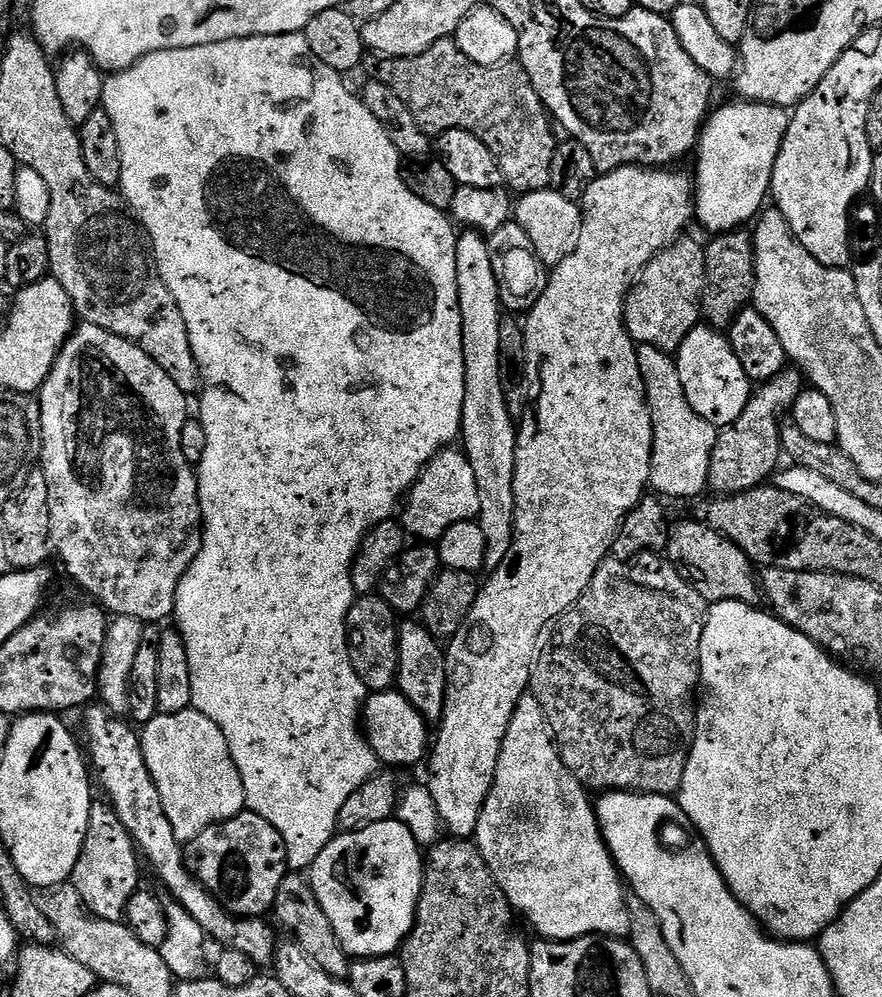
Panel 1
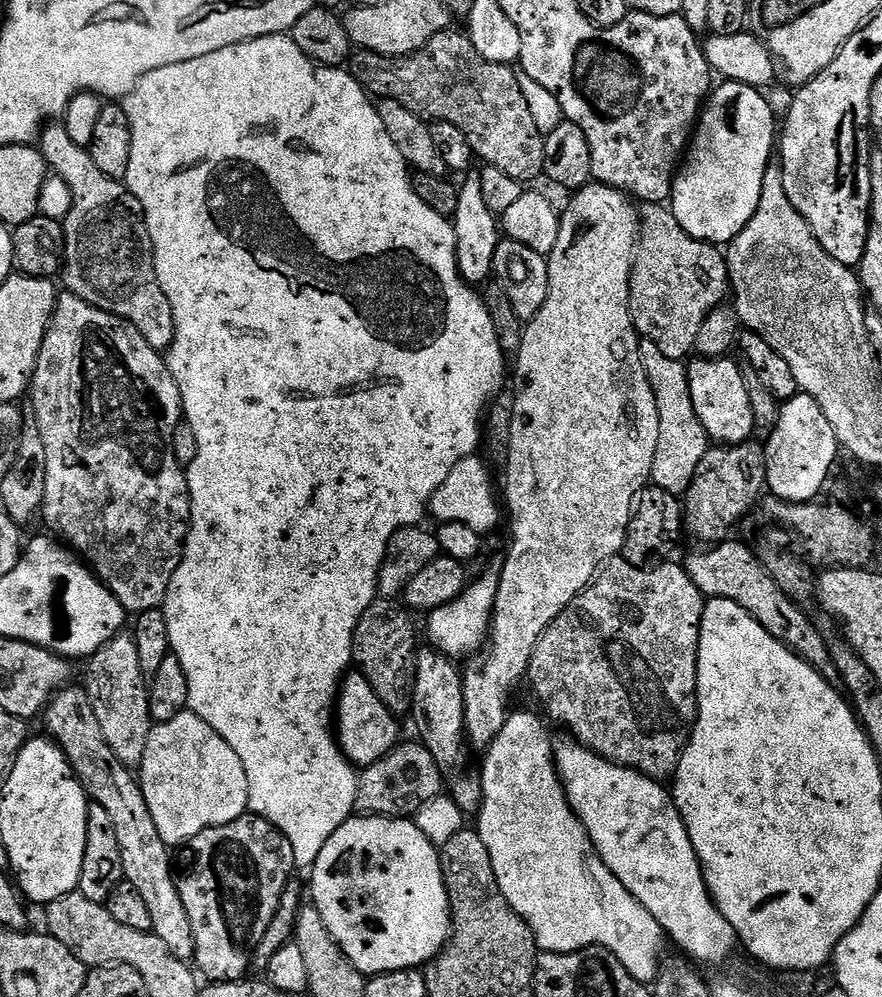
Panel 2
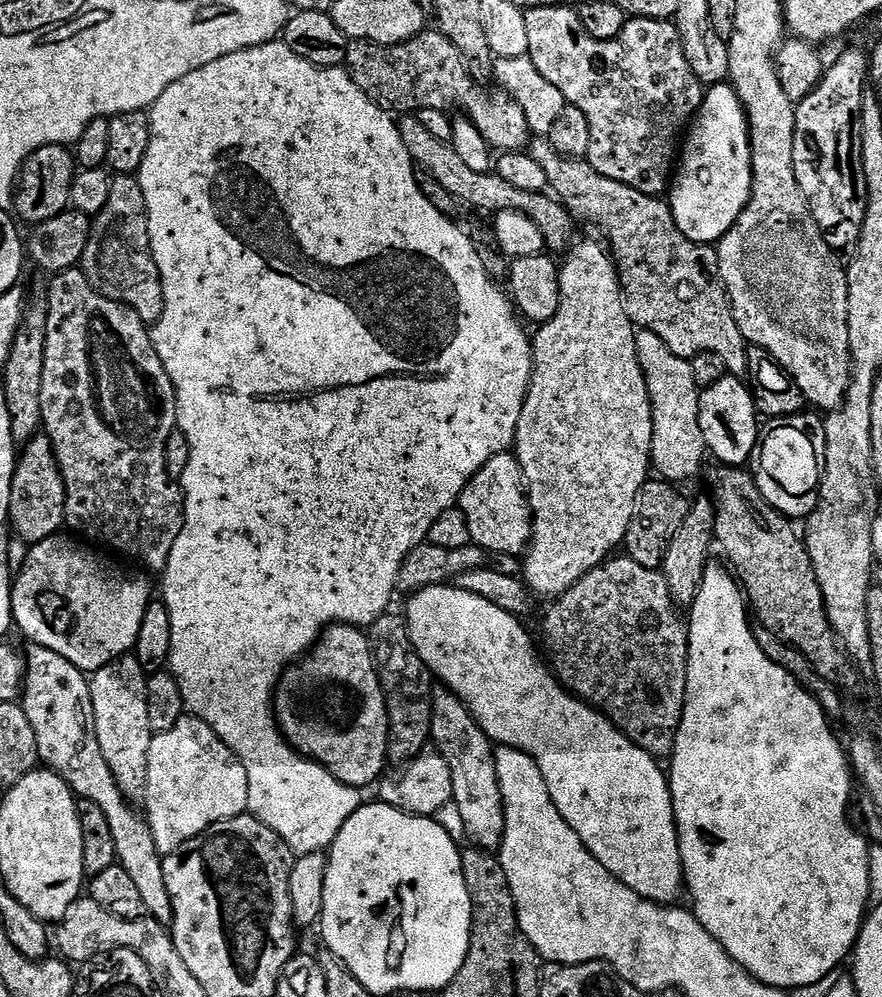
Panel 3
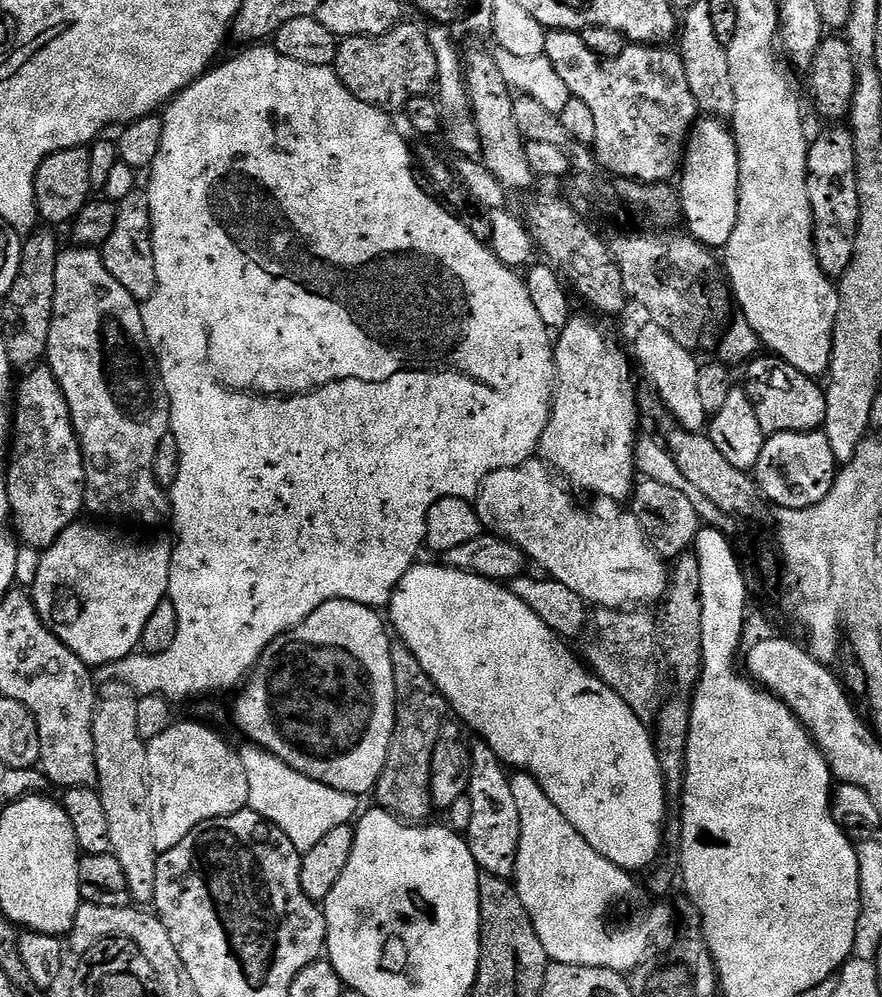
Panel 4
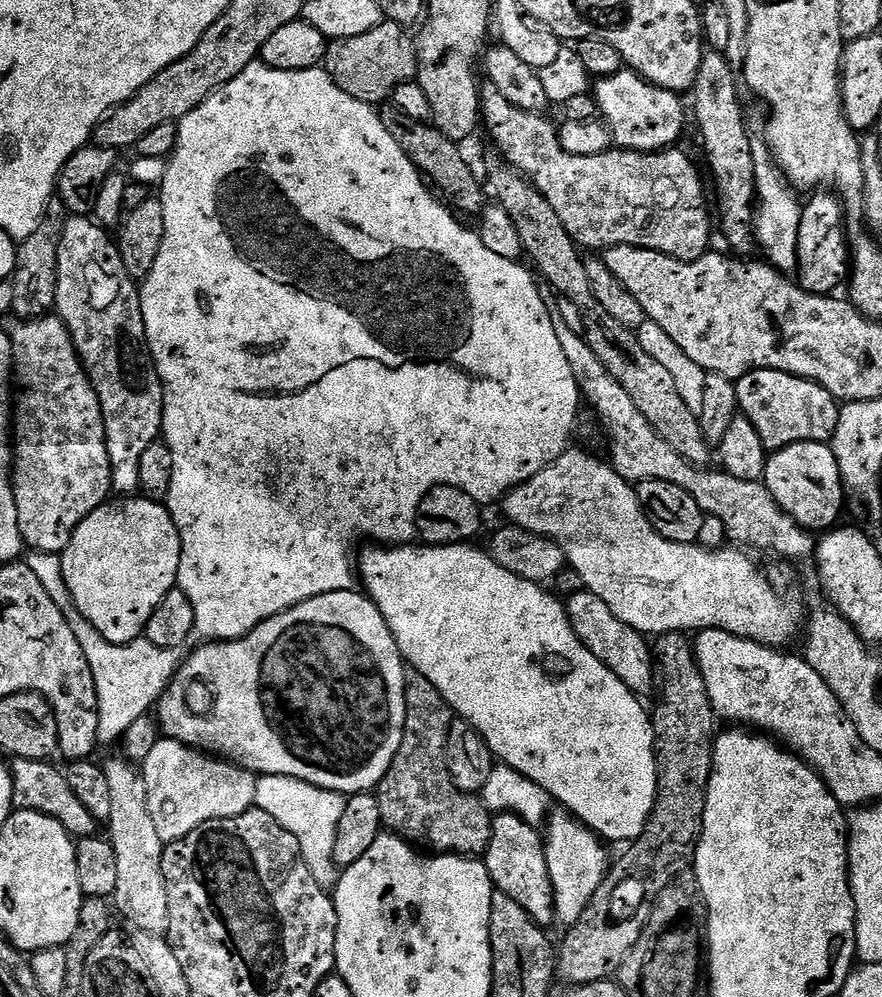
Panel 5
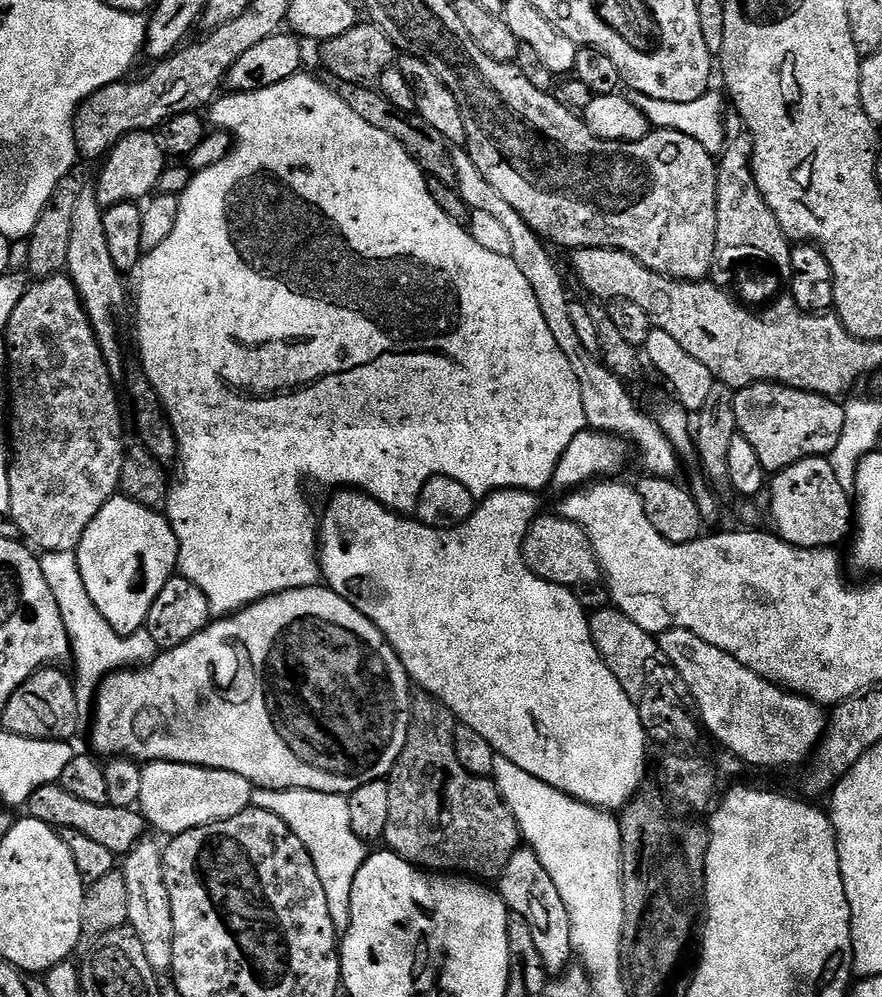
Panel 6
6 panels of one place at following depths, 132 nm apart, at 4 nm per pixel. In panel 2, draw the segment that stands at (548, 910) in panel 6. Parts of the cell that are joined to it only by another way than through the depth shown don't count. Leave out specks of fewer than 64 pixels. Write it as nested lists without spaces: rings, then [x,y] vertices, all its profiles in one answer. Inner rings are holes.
[[[435,646],[421,647],[416,653],[416,681],[410,719],[416,723],[419,743],[434,754],[440,773],[444,776],[447,795],[462,810],[465,817],[472,818],[482,806],[482,782],[475,771],[468,769],[470,745],[466,739],[466,706],[464,705],[464,677],[456,669],[457,661],[445,656]]]

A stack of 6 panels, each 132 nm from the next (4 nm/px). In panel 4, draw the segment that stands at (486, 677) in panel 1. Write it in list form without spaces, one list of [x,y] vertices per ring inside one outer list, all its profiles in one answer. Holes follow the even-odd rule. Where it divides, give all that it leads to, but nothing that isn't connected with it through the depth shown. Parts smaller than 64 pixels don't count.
[[[576,314],[565,328],[559,329],[554,344],[556,387],[552,413],[540,439],[538,456],[570,483],[593,492],[593,497],[624,502],[631,497],[632,476],[637,475],[638,392],[632,386],[629,357],[626,352],[624,357],[623,350],[616,348],[607,330],[600,328],[601,321],[596,320]]]

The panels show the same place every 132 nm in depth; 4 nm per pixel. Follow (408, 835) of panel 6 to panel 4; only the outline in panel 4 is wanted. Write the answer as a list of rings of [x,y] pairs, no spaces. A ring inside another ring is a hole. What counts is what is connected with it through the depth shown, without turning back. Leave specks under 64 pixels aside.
[[[393,643],[390,662],[394,662],[396,721],[390,750],[386,754],[386,766],[382,766],[382,774],[374,789],[375,803],[398,820],[424,822],[434,812],[430,794],[430,762],[434,758],[440,728],[446,722],[446,705],[430,674],[422,670],[418,658],[410,654],[405,644]]]

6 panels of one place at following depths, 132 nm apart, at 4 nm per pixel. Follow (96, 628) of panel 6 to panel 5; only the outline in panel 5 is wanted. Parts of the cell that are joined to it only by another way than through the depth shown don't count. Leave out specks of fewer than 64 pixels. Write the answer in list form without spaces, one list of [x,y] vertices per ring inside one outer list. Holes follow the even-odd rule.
[[[29,551],[26,563],[34,574],[38,574],[38,582],[46,586],[46,594],[64,611],[66,622],[70,622],[70,630],[78,638],[78,646],[82,646],[82,654],[86,654],[86,662],[90,662],[90,674],[94,674],[94,686],[98,694],[98,734],[99,743],[112,744],[123,737],[126,730],[138,718],[149,715],[159,705],[161,696],[168,691],[168,684],[176,676],[176,669],[182,663],[179,651],[161,652],[128,652],[123,644],[111,644],[82,618],[82,614],[72,606],[70,590],[66,590],[66,582],[62,578],[60,557],[54,552]]]

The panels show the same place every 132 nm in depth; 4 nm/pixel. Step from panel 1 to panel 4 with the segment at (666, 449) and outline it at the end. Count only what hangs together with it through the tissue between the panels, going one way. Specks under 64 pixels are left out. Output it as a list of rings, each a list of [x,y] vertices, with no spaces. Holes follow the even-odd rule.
[[[644,322],[644,325],[642,325],[641,328],[637,330],[636,337],[634,337],[632,340],[632,352],[631,355],[634,357],[634,360],[635,360],[634,355],[636,355],[637,361],[635,360],[635,363],[638,365],[638,368],[639,368],[638,363],[640,363],[640,368],[642,371],[644,371],[645,378],[648,379],[649,382],[652,383],[654,387],[656,387],[656,389],[654,389],[654,392],[655,395],[658,397],[661,405],[663,405],[663,407],[666,409],[666,412],[668,408],[669,414],[672,415],[674,419],[676,419],[673,421],[675,421],[675,423],[679,425],[679,427],[685,428],[686,431],[688,432],[703,433],[706,428],[706,421],[709,419],[710,414],[706,410],[702,410],[702,402],[698,398],[697,386],[698,386],[698,370],[700,369],[700,364],[698,363],[698,360],[695,360],[695,358],[692,357],[695,355],[693,355],[693,353],[689,351],[689,349],[686,349],[683,346],[681,346],[678,342],[674,342],[674,338],[670,334],[666,334],[666,330],[662,330],[662,326],[658,326],[657,324],[651,322]]]

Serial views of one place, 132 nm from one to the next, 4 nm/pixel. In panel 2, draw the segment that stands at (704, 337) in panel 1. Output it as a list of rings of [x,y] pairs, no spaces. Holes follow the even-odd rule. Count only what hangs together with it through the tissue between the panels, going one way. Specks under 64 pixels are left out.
[[[699,358],[693,359],[693,364],[687,365],[688,381],[690,382],[690,398],[694,398],[694,410],[698,410],[698,418],[702,422],[702,426],[706,430],[709,441],[715,442],[717,445],[723,446],[726,444],[746,444],[753,439],[752,432],[757,431],[754,413],[751,410],[749,395],[746,394],[745,383],[740,373],[740,364],[737,361],[732,361],[732,358],[725,358],[723,360],[702,360]]]

